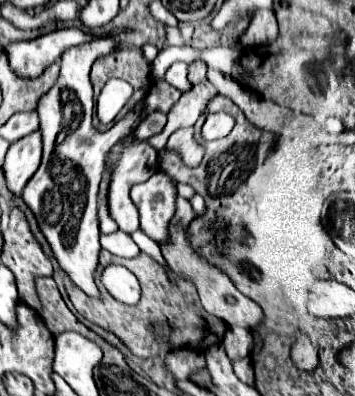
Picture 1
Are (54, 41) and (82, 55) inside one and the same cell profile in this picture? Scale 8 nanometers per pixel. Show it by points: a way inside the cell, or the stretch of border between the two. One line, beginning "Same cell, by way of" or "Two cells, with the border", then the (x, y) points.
Two cells, with the border (59, 62), (62, 55), (71, 48), (81, 44), (93, 43), (100, 39), (113, 39), (116, 37)

